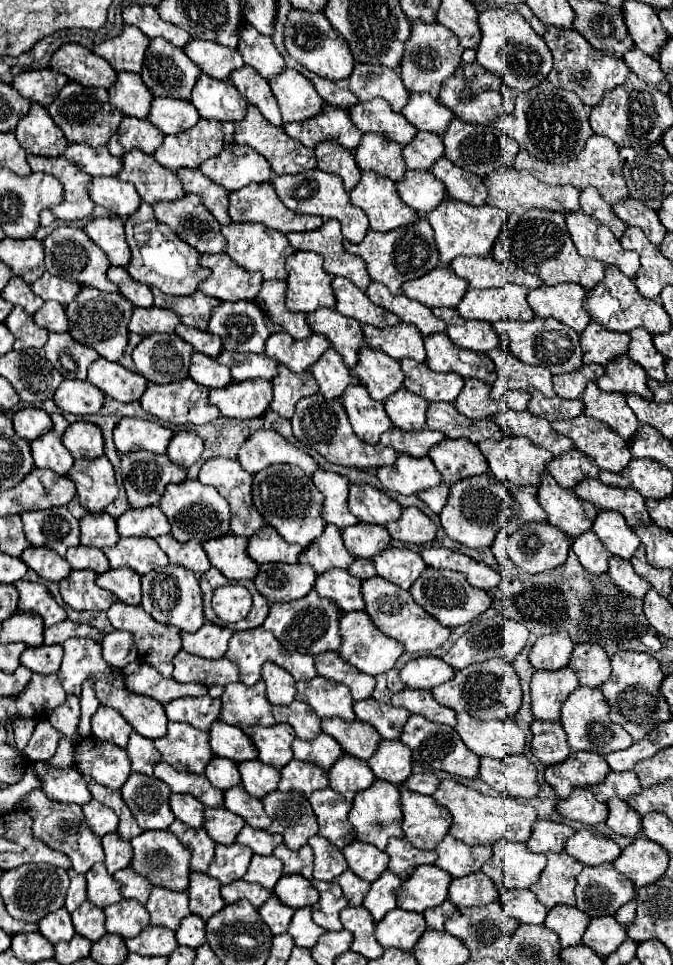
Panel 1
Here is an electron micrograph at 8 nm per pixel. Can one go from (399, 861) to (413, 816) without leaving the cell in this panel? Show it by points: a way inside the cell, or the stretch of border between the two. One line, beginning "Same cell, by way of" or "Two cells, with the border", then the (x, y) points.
Two cells, with the border (405, 838), (408, 841), (410, 841), (410, 843), (412, 843), (414, 847), (417, 847), (418, 849), (435, 850)

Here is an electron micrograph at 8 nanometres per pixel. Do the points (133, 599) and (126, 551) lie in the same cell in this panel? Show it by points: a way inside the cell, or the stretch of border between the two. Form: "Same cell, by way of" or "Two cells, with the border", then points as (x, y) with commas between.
Two cells, with the border (111, 568), (131, 567), (134, 571), (136, 571), (136, 573), (139, 573), (141, 576)

